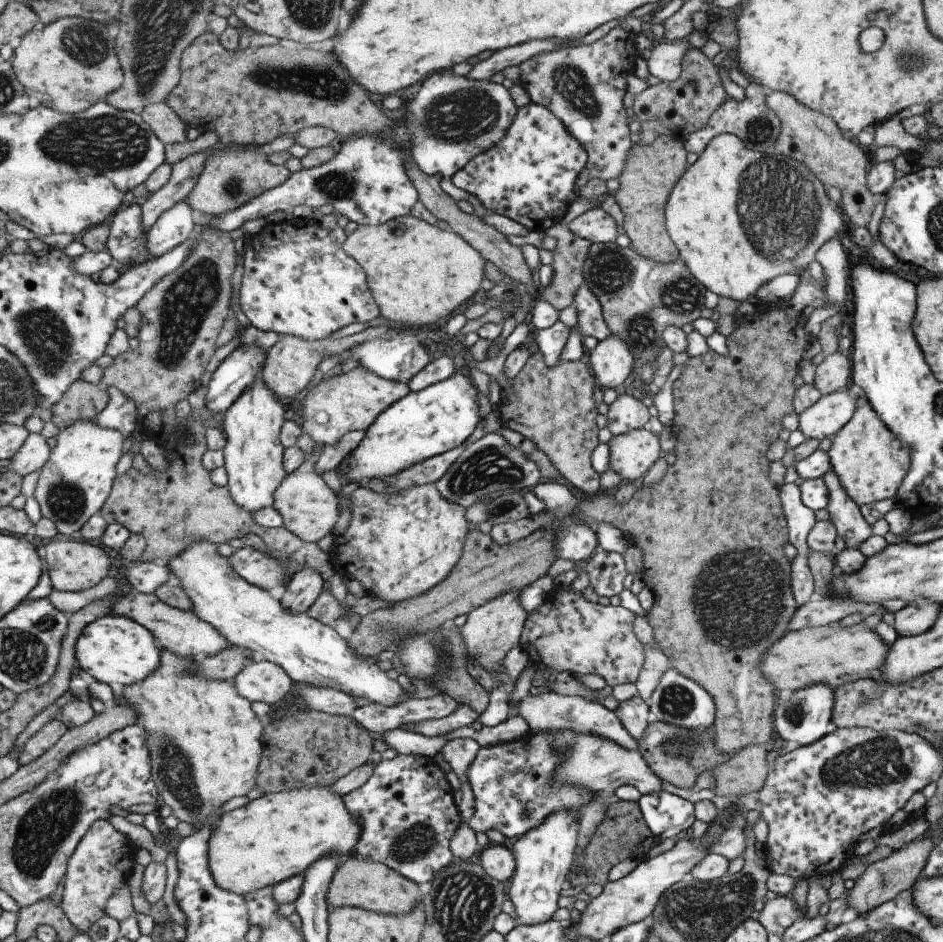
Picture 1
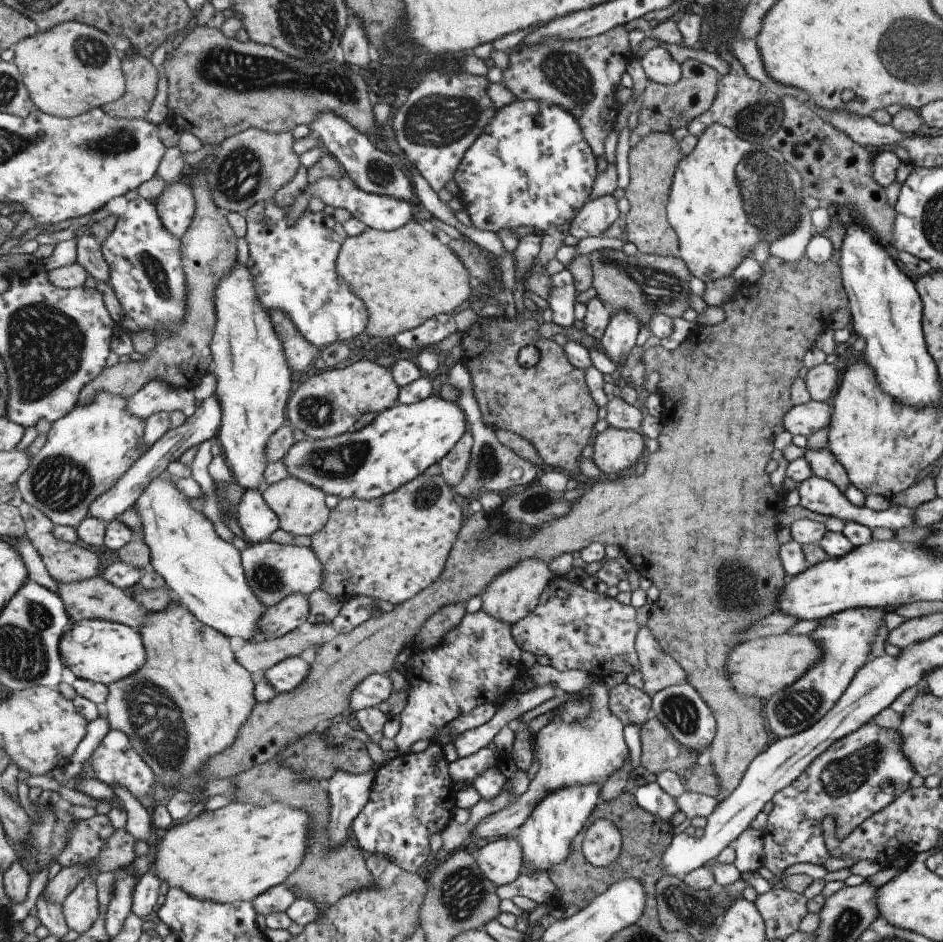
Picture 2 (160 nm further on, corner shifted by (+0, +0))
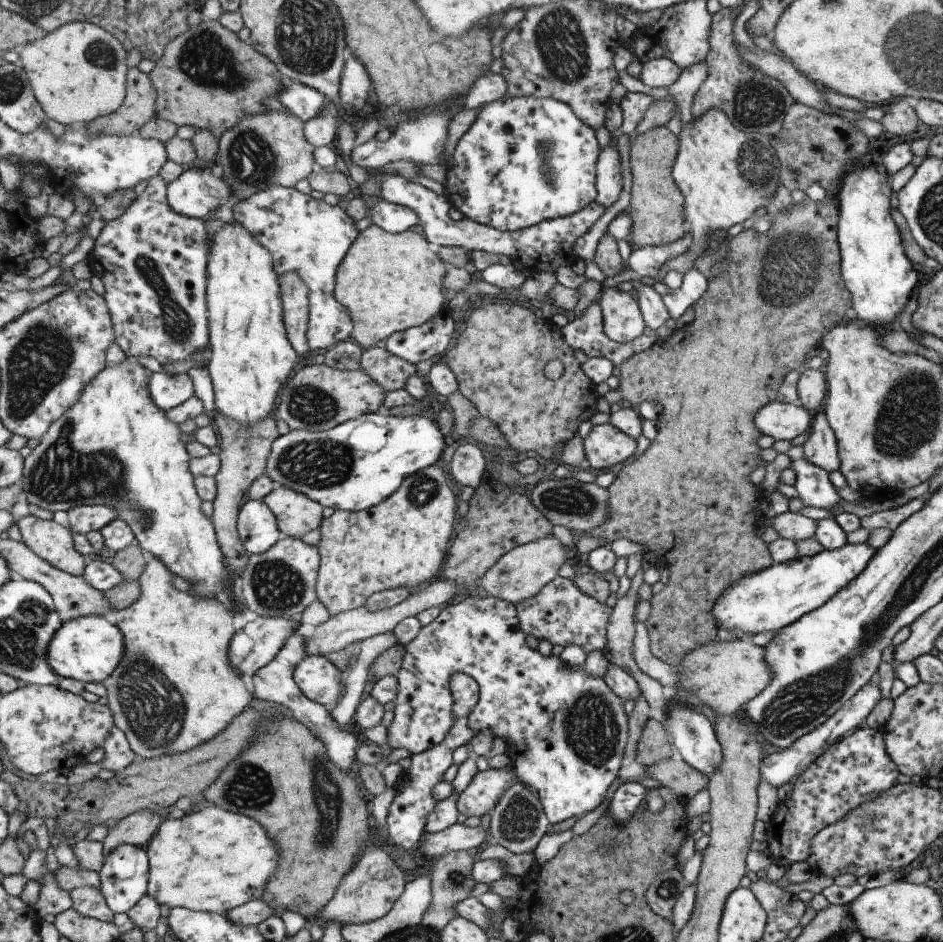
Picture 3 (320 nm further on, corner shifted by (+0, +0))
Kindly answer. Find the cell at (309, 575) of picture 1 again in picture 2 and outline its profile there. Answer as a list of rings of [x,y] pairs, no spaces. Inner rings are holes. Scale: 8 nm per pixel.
[[[293,594],[276,606],[269,606],[265,618],[261,618],[261,634],[259,640],[275,639],[290,634],[299,628],[299,624],[308,622],[311,610],[309,596]]]

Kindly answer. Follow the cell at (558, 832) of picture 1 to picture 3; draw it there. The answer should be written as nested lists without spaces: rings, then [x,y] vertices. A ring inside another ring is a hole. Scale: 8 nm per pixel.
[[[474,594],[457,599],[432,623],[423,627],[406,650],[403,667],[397,674],[399,694],[394,708],[395,720],[390,725],[391,750],[405,748],[415,756],[431,750],[449,736],[451,726],[455,724],[451,678],[457,672],[473,676],[480,687],[480,700],[469,716],[469,728],[477,733],[487,730],[496,738],[503,738],[507,744],[506,753],[511,756],[511,766],[501,770],[489,768],[478,773],[459,796],[458,810],[462,814],[479,819],[487,816],[505,792],[517,784],[517,778],[523,786],[537,792],[549,824],[565,822],[571,817],[581,818],[598,807],[621,767],[628,721],[623,703],[607,688],[604,680],[589,676],[581,666],[567,666],[558,656],[541,656],[537,650],[529,648],[513,602],[491,596],[483,599]]]

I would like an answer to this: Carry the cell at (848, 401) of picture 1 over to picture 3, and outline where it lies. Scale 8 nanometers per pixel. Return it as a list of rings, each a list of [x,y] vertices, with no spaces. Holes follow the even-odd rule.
[[[773,401],[755,412],[753,426],[763,435],[771,436],[775,441],[790,441],[808,432],[811,428],[811,418],[813,414],[803,406]]]

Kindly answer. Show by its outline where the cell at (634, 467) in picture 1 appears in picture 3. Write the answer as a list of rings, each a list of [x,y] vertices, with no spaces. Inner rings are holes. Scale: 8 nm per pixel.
[[[605,423],[593,426],[582,439],[585,459],[593,470],[605,470],[636,453],[636,440]]]

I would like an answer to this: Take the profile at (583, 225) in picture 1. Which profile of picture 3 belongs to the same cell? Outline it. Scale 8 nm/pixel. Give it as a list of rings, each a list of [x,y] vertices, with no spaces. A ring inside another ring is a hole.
[[[616,146],[601,148],[595,162],[595,204],[605,211],[615,203],[622,191],[621,162]]]

